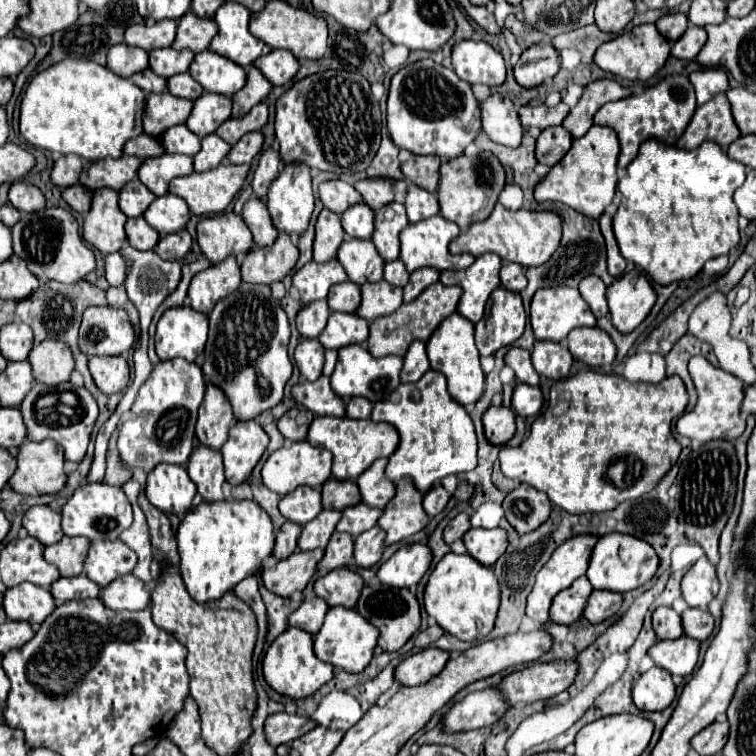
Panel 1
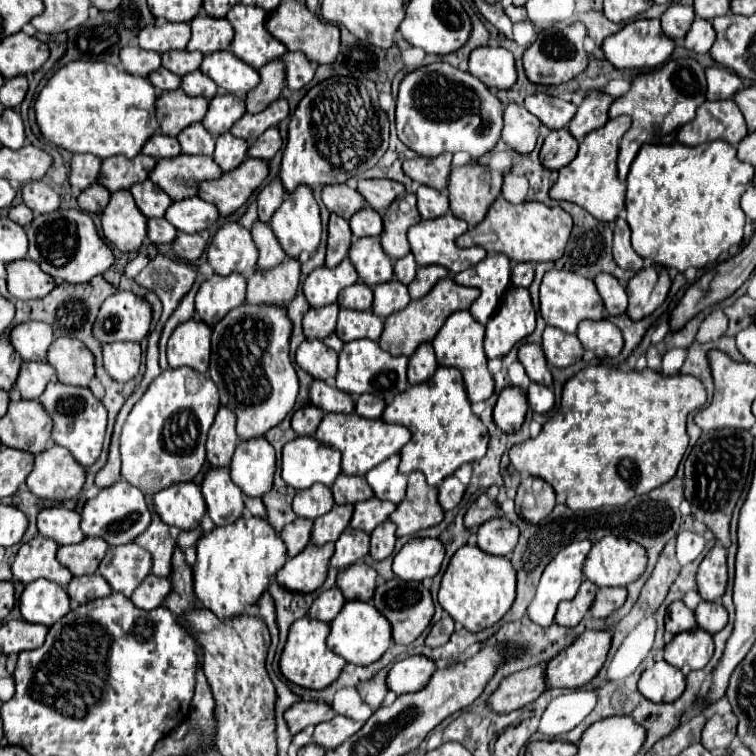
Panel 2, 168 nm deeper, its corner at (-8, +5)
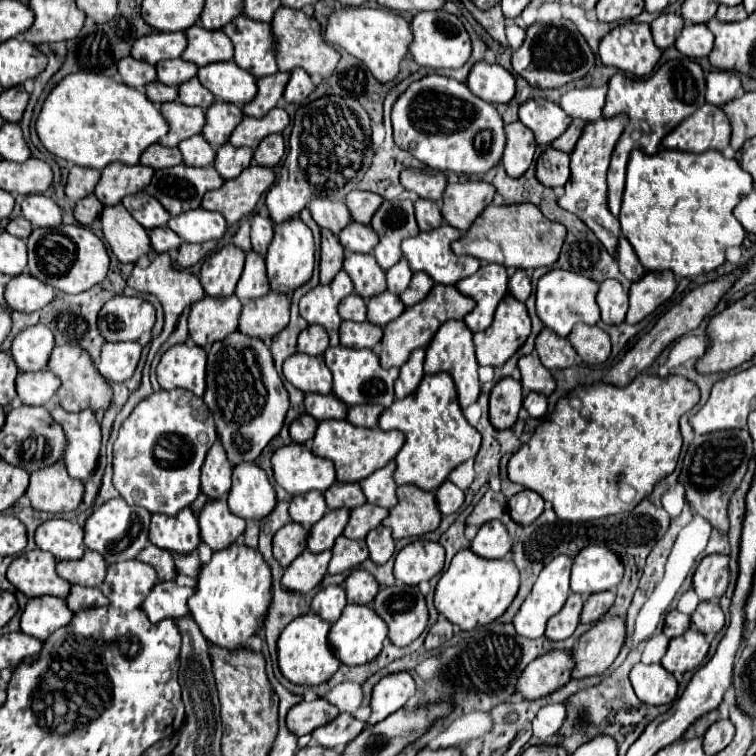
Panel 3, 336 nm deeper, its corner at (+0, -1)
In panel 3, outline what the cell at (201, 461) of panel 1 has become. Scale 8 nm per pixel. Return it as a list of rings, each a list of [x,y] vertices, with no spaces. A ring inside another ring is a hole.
[[[225,499],[207,501],[199,513],[201,539],[213,549],[223,549],[231,545],[243,531],[245,519],[235,517]]]

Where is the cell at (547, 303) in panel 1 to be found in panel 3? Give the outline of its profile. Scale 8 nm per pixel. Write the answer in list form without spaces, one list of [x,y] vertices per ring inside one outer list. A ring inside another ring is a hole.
[[[563,269],[547,271],[537,283],[537,293],[535,293],[537,317],[543,321],[547,329],[553,329],[559,337],[567,337],[575,323],[597,325],[599,323],[599,307],[595,301],[597,291],[599,291],[599,283],[583,275],[563,271]]]

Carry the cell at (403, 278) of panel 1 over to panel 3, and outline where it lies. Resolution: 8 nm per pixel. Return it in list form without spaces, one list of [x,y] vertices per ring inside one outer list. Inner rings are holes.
[[[401,259],[397,265],[393,265],[387,271],[387,289],[397,295],[403,293],[411,281],[411,275],[413,275],[413,271],[409,269],[409,263],[405,259]]]

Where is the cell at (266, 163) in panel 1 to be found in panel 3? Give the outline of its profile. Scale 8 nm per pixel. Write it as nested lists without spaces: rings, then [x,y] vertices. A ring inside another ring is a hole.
[[[253,215],[251,219],[251,243],[253,249],[261,255],[267,253],[267,245],[271,243],[273,237],[273,221],[269,219],[269,215]]]

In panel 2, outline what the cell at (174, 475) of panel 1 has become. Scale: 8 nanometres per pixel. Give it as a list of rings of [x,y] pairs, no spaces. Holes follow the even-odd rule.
[[[179,483],[155,493],[155,513],[165,525],[181,531],[193,531],[201,525],[205,499],[195,483]]]

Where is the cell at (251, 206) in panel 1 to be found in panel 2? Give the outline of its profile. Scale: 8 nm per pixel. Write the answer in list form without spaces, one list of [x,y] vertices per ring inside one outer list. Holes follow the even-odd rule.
[[[257,221],[253,225],[251,235],[253,235],[255,247],[259,251],[259,259],[257,259],[257,269],[259,271],[269,271],[269,269],[277,267],[279,263],[283,263],[287,259],[287,255],[279,247],[279,241],[275,239],[269,225],[263,225],[261,221]]]

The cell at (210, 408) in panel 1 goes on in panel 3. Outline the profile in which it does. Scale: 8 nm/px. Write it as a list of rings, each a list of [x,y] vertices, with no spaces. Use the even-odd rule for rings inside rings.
[[[217,439],[213,447],[207,451],[207,457],[201,467],[201,491],[209,499],[221,499],[229,493],[231,487],[231,465],[227,461],[227,453],[223,443]]]

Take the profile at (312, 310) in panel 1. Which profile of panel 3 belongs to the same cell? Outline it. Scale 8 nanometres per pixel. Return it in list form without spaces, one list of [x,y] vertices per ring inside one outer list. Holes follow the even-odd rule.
[[[309,325],[299,333],[297,349],[307,355],[321,355],[329,345],[327,331],[321,325]]]

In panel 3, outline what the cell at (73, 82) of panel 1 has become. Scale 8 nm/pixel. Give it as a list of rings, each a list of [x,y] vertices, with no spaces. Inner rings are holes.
[[[99,73],[63,77],[43,101],[35,129],[47,151],[73,165],[93,169],[103,169],[113,161],[137,165],[139,155],[169,131],[157,105],[143,91]]]

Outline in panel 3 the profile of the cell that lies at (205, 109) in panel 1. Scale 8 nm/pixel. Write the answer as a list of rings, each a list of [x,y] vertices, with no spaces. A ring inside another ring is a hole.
[[[215,101],[207,113],[205,113],[205,127],[203,127],[203,137],[219,147],[223,143],[229,141],[231,131],[239,125],[239,121],[243,119],[243,113],[237,105],[233,103],[225,103],[225,101]]]

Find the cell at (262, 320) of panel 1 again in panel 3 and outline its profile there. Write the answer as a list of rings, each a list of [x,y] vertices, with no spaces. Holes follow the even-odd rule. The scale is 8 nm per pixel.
[[[239,329],[225,339],[211,343],[203,399],[215,417],[217,433],[231,465],[255,461],[263,447],[281,431],[289,409],[289,393],[273,367],[269,347],[259,341],[259,337],[245,335]]]

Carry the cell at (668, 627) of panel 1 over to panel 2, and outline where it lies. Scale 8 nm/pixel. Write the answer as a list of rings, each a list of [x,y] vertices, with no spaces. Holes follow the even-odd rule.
[[[675,601],[669,605],[669,613],[665,619],[665,631],[669,631],[671,635],[677,635],[683,631],[691,631],[695,625],[697,625],[695,615],[683,601]]]

